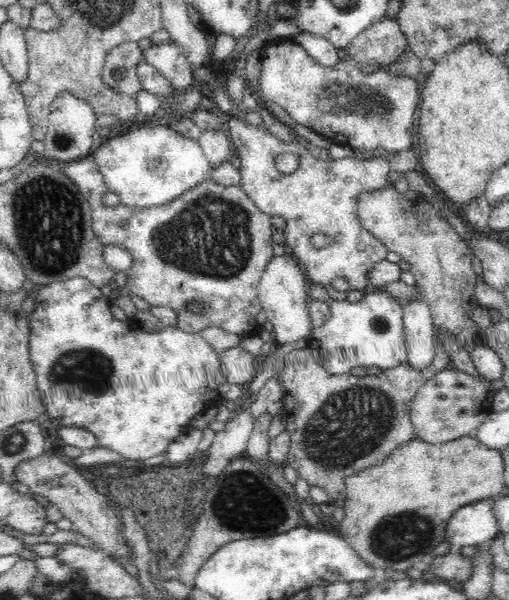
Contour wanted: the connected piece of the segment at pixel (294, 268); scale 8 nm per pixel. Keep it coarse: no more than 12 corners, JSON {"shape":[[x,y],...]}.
{"shape":[[292,255],[269,261],[258,296],[276,345],[312,333],[306,274]]}

